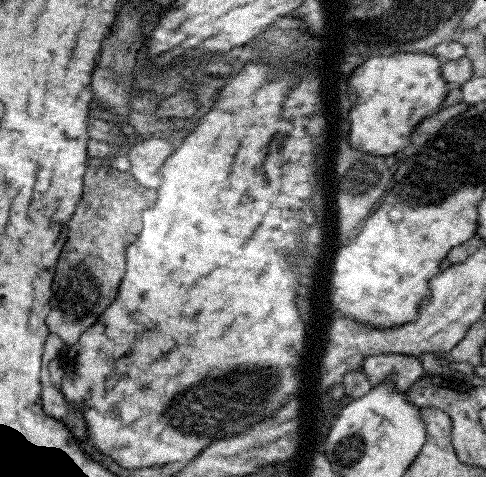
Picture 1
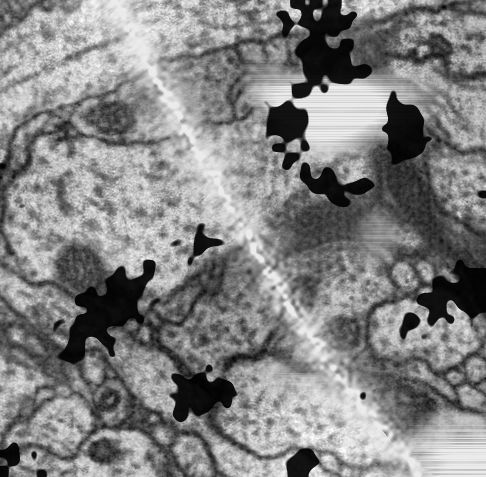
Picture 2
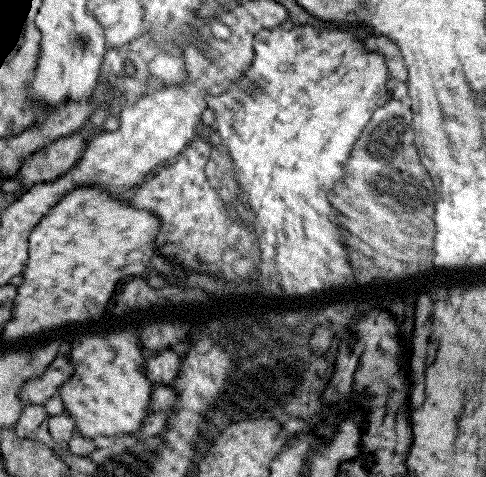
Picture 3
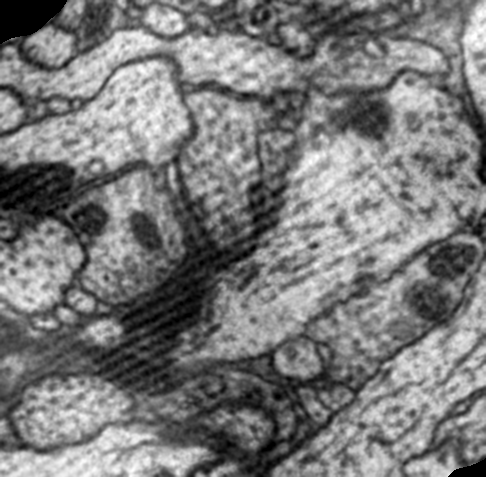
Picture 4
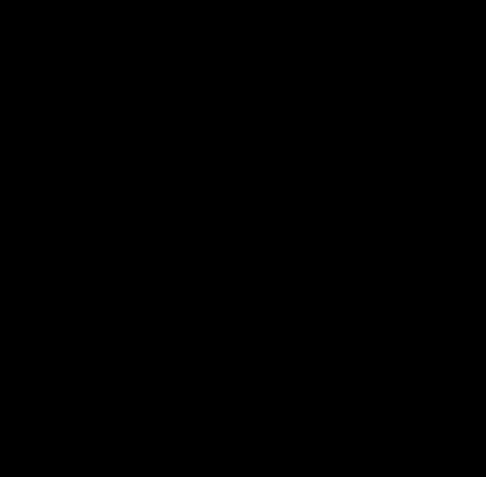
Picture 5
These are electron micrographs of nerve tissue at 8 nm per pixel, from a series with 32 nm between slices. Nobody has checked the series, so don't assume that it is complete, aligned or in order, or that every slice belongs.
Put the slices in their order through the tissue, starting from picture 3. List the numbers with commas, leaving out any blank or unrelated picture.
3, 4, 2, 1

